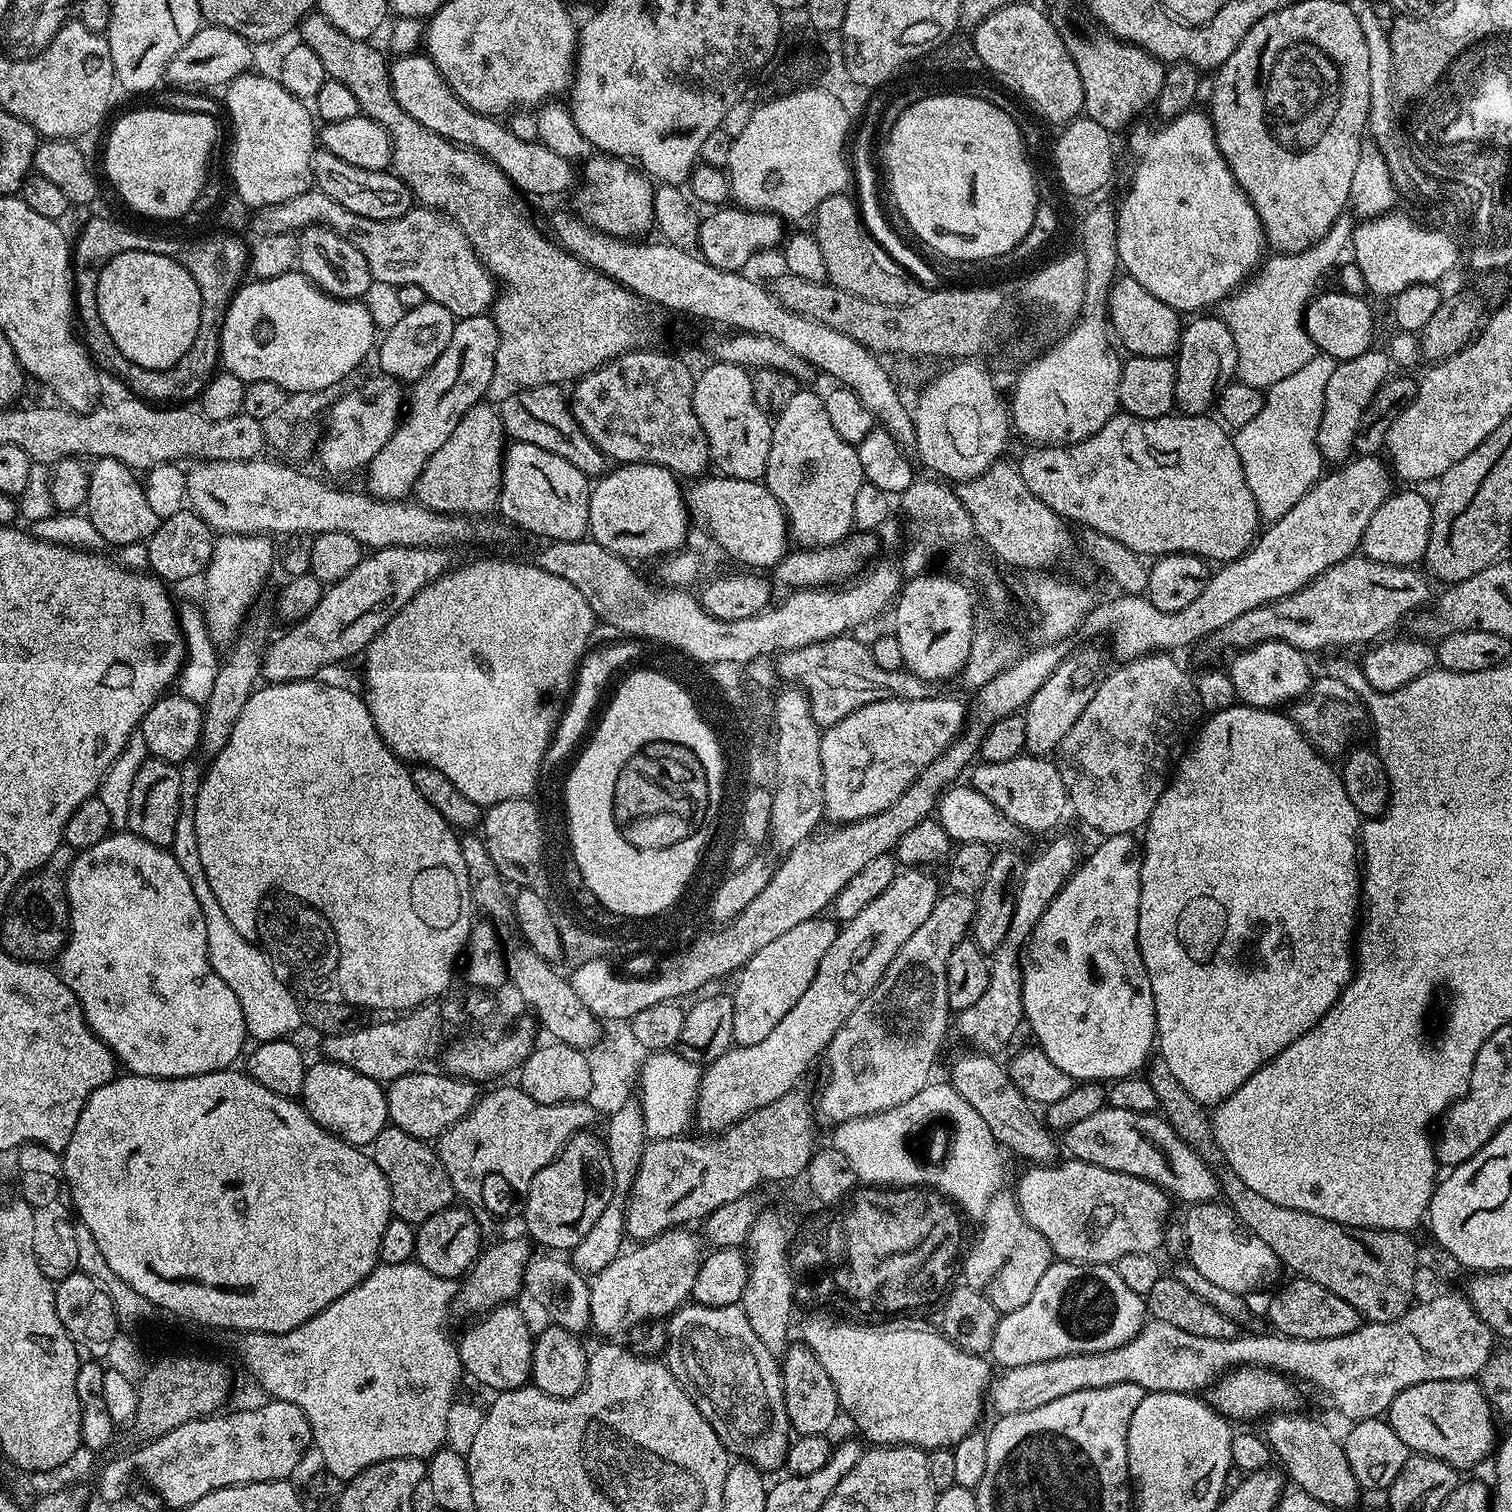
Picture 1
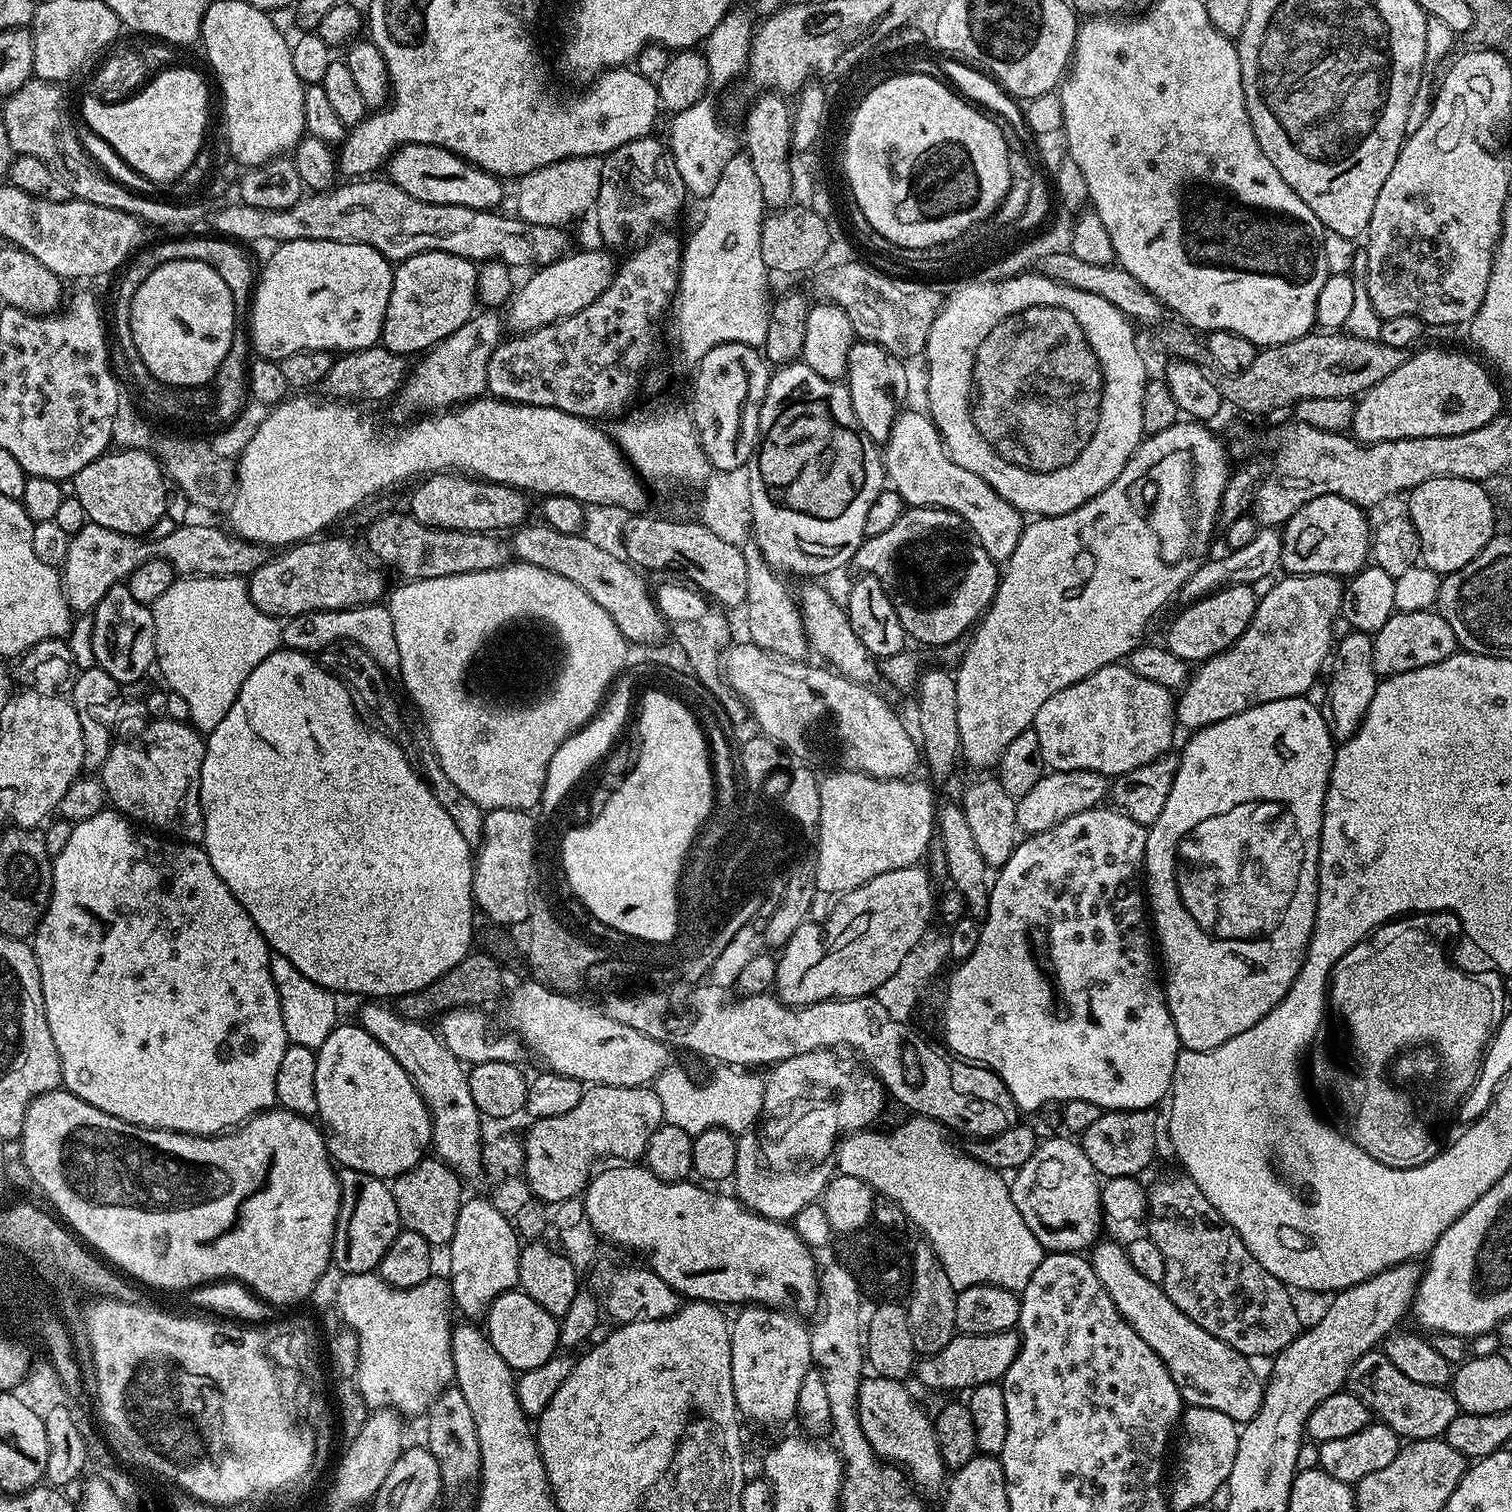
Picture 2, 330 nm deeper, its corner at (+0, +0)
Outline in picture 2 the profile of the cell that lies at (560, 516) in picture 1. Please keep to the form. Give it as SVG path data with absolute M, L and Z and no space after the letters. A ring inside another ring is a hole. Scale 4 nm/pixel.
M433 474L417 484L420 485L413 490L407 511L415 520L422 522L422 526L492 532L500 530L496 528L515 529L529 519L529 497L521 489L508 484L489 484L467 474Z

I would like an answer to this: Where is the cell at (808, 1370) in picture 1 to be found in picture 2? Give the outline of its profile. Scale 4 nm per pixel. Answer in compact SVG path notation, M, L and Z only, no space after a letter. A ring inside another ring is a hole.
M872 1374L869 1377L869 1380L867 1378L861 1379L858 1398L856 1399L856 1409L860 1415L862 1434L866 1434L870 1446L875 1450L876 1455L881 1460L897 1466L903 1466L906 1469L907 1475L910 1477L911 1483L917 1489L936 1488L940 1483L941 1487L946 1480L946 1469L940 1457L940 1451L938 1450L933 1417L931 1415L927 1416L916 1405L915 1398L908 1393L907 1383L892 1380L889 1376Z

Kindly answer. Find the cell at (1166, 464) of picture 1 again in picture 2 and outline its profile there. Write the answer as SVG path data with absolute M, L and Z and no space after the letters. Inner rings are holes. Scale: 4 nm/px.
M1326 494L1306 502L1282 526L1284 549L1280 568L1293 576L1328 573L1351 578L1369 563L1373 529L1368 526L1365 509L1341 496Z

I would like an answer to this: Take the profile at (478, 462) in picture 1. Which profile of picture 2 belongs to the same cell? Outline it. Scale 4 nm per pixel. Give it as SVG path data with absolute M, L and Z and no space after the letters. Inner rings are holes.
M340 536L324 539L313 538L289 547L281 551L284 552L281 556L273 555L266 564L247 577L249 596L258 610L277 618L287 618L307 612L356 608L360 604L374 604L385 599L386 588L384 592L383 576L385 573L379 567L371 568L368 565L369 557L363 551L360 553L350 541L343 540Z

